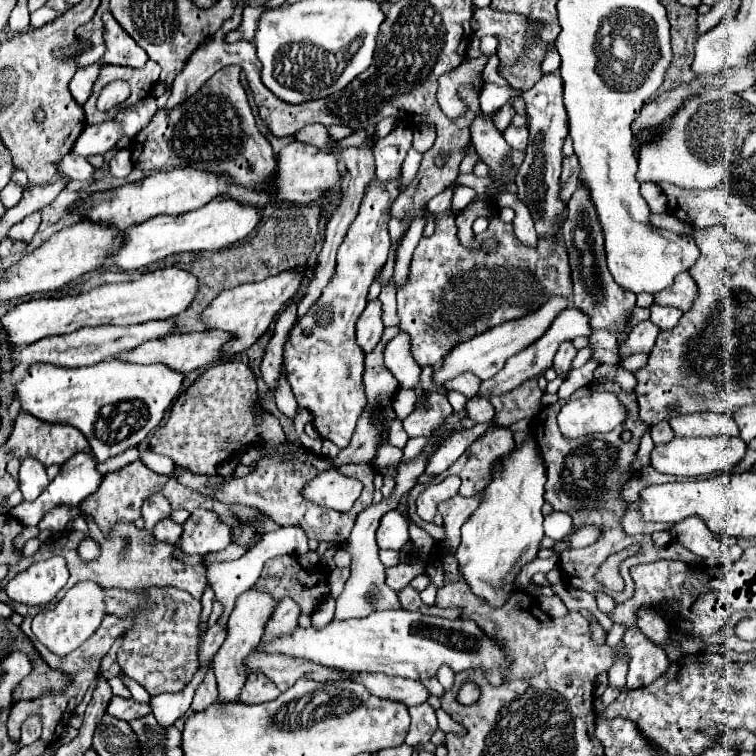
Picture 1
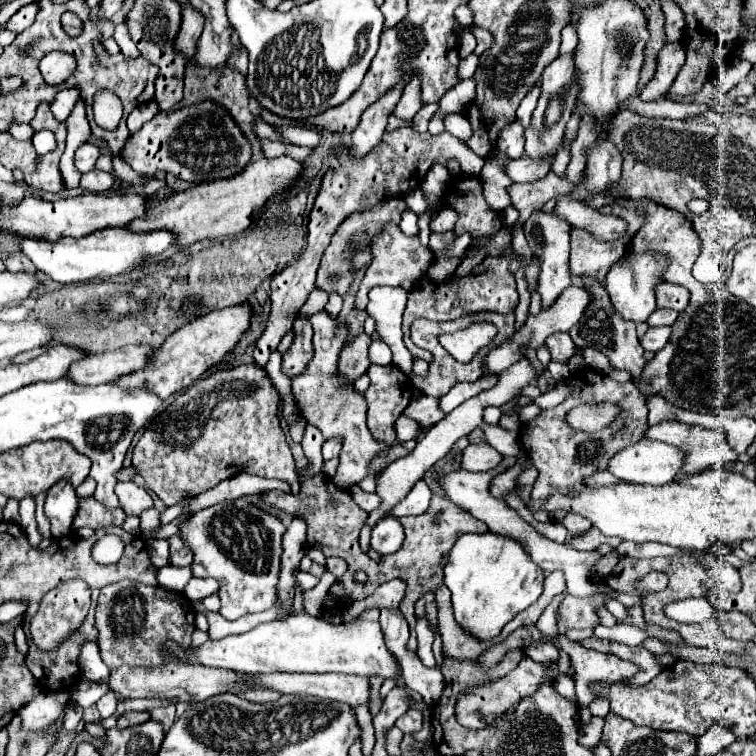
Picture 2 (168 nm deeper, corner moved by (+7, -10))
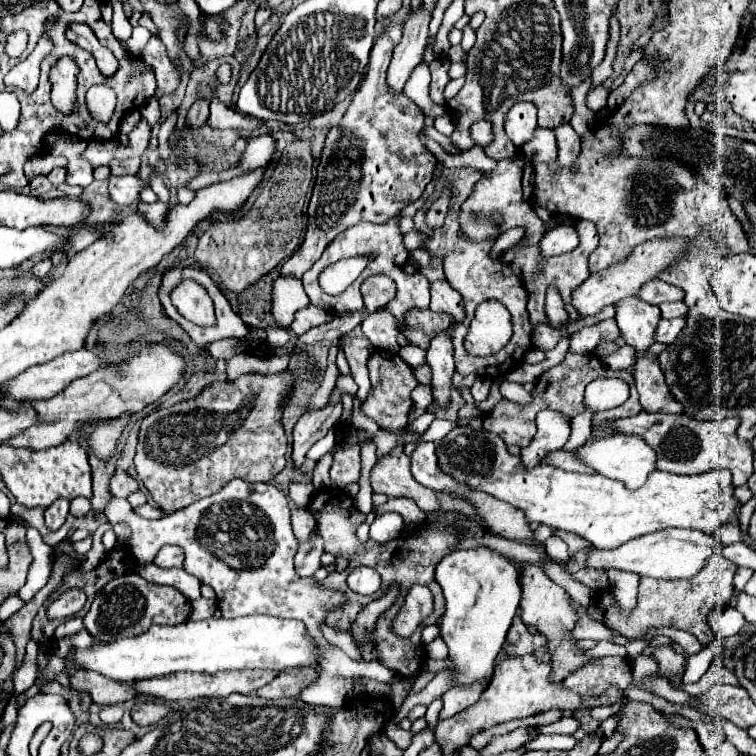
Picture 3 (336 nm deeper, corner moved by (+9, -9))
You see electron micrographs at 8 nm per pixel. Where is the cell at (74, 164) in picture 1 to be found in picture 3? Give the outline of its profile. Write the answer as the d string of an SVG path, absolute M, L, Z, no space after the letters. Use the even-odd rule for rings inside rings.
M110 176L108 192L110 198L120 206L132 206L140 202L142 182L136 176Z

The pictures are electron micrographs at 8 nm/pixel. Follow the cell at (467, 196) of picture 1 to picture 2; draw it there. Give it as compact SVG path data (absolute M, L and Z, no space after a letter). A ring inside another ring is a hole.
M442 207L436 215L436 219L430 223L430 233L446 233L446 231L452 231L454 223L456 223L458 215L448 209L448 207Z

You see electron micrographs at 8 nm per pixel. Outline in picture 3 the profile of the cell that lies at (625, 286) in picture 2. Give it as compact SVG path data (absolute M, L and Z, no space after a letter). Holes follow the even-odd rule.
M638 296L622 298L616 306L616 324L626 338L626 344L634 346L638 352L648 350L654 344L654 332L660 322L660 308L640 300Z

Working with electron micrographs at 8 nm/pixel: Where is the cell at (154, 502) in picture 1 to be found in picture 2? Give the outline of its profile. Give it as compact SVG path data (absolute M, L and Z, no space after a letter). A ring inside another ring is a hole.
M120 481L116 485L116 495L118 495L126 515L140 515L144 509L152 507L150 493L132 481Z

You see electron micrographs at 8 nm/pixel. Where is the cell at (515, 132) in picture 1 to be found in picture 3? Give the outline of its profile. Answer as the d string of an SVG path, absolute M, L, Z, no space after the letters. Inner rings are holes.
M520 102L518 106L512 106L506 118L506 134L514 142L514 146L522 146L526 140L530 140L534 128L536 128L536 106L530 102Z

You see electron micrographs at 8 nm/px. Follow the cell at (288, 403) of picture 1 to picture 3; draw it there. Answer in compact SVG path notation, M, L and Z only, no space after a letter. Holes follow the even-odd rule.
M308 306L308 308L302 308L296 312L296 318L290 326L292 334L304 334L308 332L312 326L318 326L318 324L324 324L328 322L332 316L324 310L324 308L316 308L316 306Z

